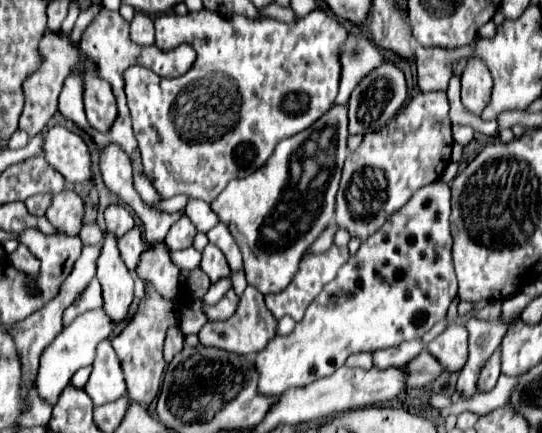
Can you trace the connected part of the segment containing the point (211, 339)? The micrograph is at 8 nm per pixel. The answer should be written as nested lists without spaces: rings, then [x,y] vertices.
[[[249,286],[239,300],[239,308],[237,308],[235,316],[231,316],[231,320],[224,322],[208,321],[199,330],[199,340],[203,346],[215,346],[215,348],[221,348],[227,352],[247,356],[247,352],[259,352],[275,334],[277,334],[277,320],[275,320],[275,316],[271,316],[271,312],[267,312],[265,296],[257,288]]]

